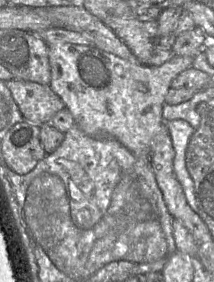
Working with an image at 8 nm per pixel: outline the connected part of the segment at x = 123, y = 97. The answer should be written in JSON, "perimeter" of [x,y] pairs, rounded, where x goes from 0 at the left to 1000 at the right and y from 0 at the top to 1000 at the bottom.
{"perimeter":[[[243,152],[224,160],[234,312],[332,397],[350,443],[430,486],[556,500],[640,557],[701,560],[710,489],[762,426],[771,340],[804,284],[897,234],[907,199],[822,199],[710,238],[584,213],[439,160]]]}

